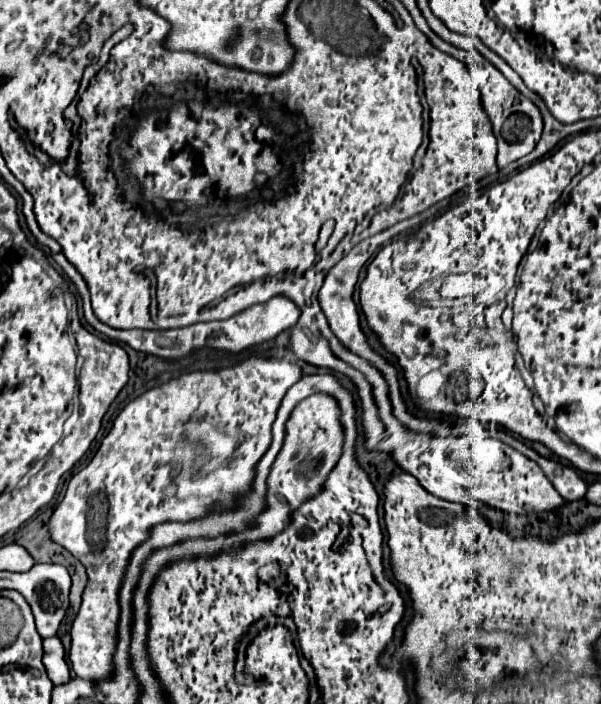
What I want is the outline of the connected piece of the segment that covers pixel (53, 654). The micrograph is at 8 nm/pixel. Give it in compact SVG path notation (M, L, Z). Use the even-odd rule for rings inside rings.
M58 636L44 640L44 658L42 658L42 662L46 666L48 678L54 684L66 684L70 680L70 668L66 664L64 646L62 646Z

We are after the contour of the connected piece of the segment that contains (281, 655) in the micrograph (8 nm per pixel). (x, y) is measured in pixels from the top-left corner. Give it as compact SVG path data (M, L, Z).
M283 626L260 630L246 652L247 673L254 672L254 676L258 676L266 664L270 664L270 668L274 668L274 664L290 664L290 668L300 668L293 641L291 633Z

